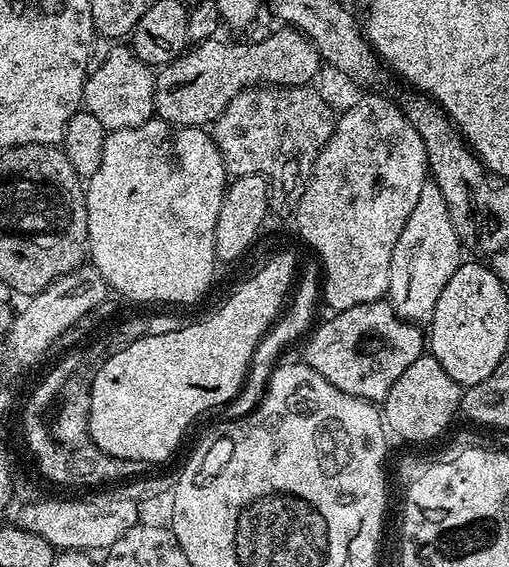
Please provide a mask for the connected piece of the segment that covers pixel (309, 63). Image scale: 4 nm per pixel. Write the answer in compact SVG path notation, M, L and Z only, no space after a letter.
M285 25L277 28L279 31L274 31L271 35L263 37L259 43L230 43L226 45L225 41L218 39L219 37L211 37L205 39L202 43L195 43L189 49L183 51L178 59L174 59L171 63L167 63L165 67L157 72L154 80L154 109L157 118L161 119L164 123L169 123L175 127L200 127L205 128L207 125L213 124L214 120L220 117L220 113L224 111L228 105L228 101L232 101L232 97L236 97L241 91L246 90L248 87L257 87L259 85L273 85L275 87L305 87L313 84L315 81L314 74L317 73L318 67L320 68L320 60L318 58L318 50L312 46L310 40L300 31L295 31L293 27Z

